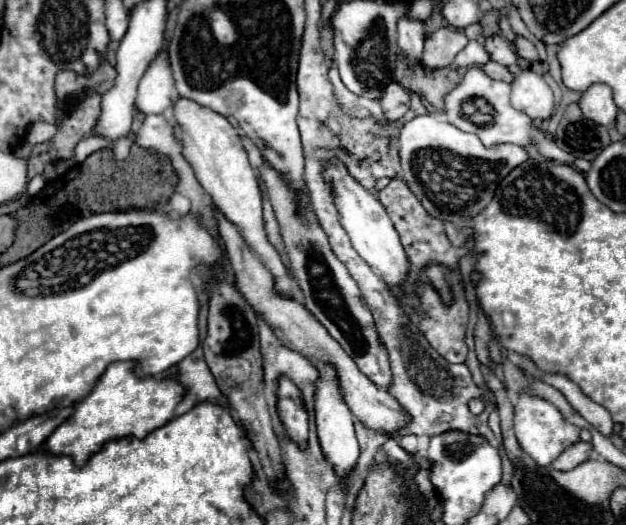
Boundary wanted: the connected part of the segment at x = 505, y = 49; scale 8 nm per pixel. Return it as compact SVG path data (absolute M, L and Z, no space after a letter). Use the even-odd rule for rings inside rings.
M490 36L486 38L484 42L484 48L486 52L490 54L490 60L502 64L502 66L512 66L512 64L518 64L518 56L514 52L514 48L510 46L510 42L502 36Z

